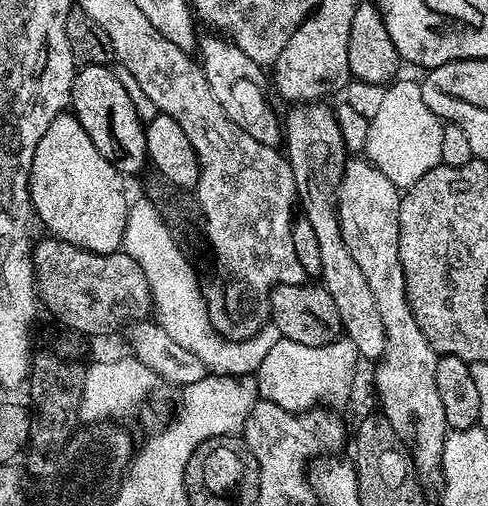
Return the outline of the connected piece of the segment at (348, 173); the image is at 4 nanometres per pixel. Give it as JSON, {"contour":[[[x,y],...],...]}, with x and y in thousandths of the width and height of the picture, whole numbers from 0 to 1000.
{"contour":[[[721,310],[705,326],[705,356],[697,360],[697,379],[689,383],[689,415],[697,427],[701,476],[709,476],[709,492],[717,492],[717,508],[725,508],[734,532],[742,532],[750,557],[766,579],[766,595],[775,595],[775,619],[783,626],[783,650],[791,650],[791,690],[783,708],[768,719],[770,773],[779,779],[777,810],[799,832],[807,856],[836,881],[855,933],[863,941],[891,941],[902,929],[906,887],[922,850],[914,832],[914,816],[906,810],[906,791],[898,787],[893,759],[893,692],[865,666],[865,650],[857,650],[857,634],[848,634],[848,619],[832,587],[832,555],[820,514],[816,476],[816,413],[820,411],[822,372],[809,370],[764,322],[746,310]]]}

